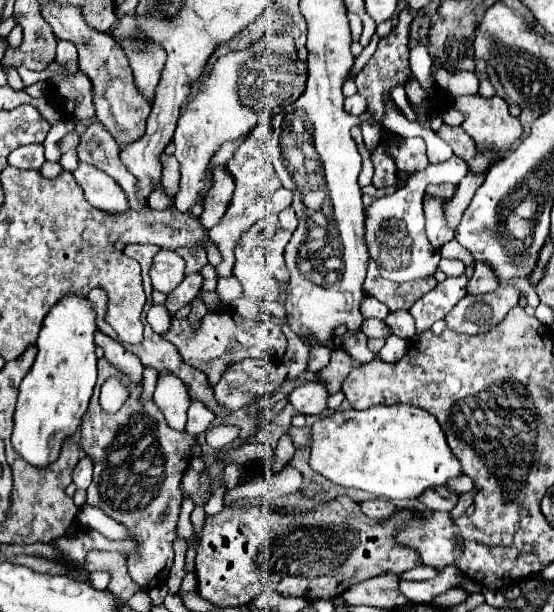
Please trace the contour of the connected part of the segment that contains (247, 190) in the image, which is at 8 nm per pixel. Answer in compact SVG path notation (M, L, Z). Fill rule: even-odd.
M258 124L255 132L251 132L247 136L247 140L235 150L233 158L229 160L229 172L235 180L235 194L233 200L225 212L225 216L221 218L221 222L217 226L213 226L209 230L209 238L213 240L213 244L217 244L219 252L221 252L221 264L215 266L219 276L231 276L233 274L233 248L241 236L241 232L245 232L249 226L253 226L259 218L265 216L265 204L267 198L281 188L281 180L275 174L273 164L269 162L267 156L259 154L259 147L271 141L273 130L270 124Z

